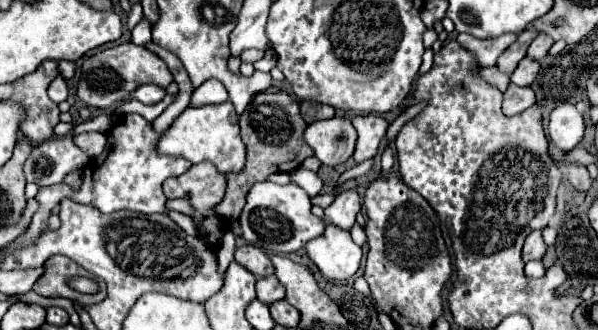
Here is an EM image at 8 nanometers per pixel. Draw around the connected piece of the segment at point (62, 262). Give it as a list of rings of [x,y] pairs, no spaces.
[[[56,255],[56,257],[48,259],[44,267],[46,267],[44,277],[32,287],[32,291],[36,291],[42,297],[66,297],[70,301],[78,301],[84,306],[90,306],[100,303],[107,295],[106,283],[97,278],[94,278],[94,280],[97,281],[100,289],[96,294],[83,294],[70,289],[68,287],[70,277],[90,278],[90,273],[68,257]]]

